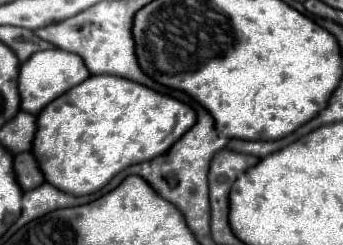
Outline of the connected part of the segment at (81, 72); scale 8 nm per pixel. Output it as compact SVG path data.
M51 48L51 50L37 52L27 62L21 64L21 72L19 72L21 110L37 116L49 102L53 102L55 98L59 98L61 94L65 94L73 86L81 84L89 76L91 74L85 68L85 62L81 60L81 56L77 56L73 52L65 52L65 50L59 50L59 48Z

